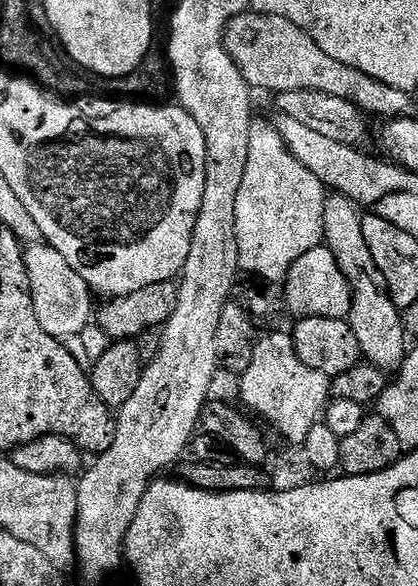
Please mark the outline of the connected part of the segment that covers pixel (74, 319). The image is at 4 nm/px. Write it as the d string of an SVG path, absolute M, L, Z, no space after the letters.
M28 243L23 257L25 270L31 279L33 310L37 310L37 322L41 322L45 334L60 338L84 335L86 328L93 324L93 293L85 278L81 278L81 274L77 274L77 270L73 270L73 266L69 266L69 262L65 262L65 258L61 258L61 254L57 254L55 247L49 243Z

